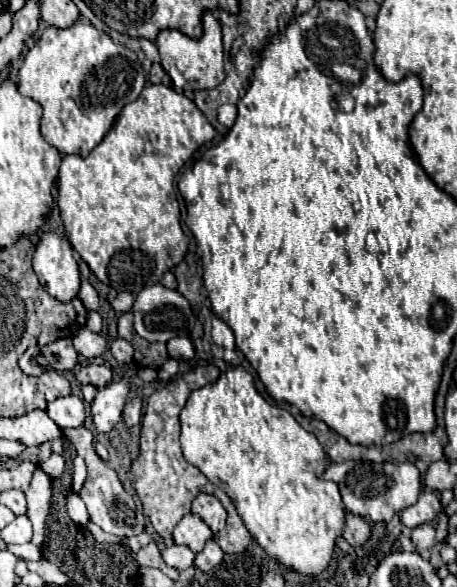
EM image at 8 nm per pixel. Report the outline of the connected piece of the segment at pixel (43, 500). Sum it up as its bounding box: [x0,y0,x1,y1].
[26,467,52,547]

